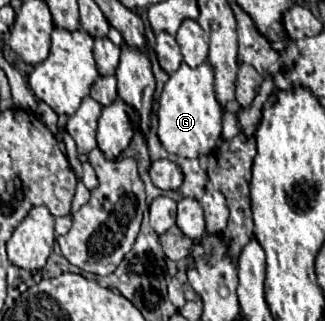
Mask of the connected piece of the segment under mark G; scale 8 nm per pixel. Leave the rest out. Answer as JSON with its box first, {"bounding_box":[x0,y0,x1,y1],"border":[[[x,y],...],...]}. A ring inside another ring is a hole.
{"bounding_box":[157,62,221,158],"border":[[[185,62],[175,70],[163,86],[157,110],[157,136],[163,148],[171,154],[197,158],[199,154],[209,154],[221,136],[221,106],[215,98],[213,88],[213,68],[209,62],[199,64],[197,68],[189,68]]]}

